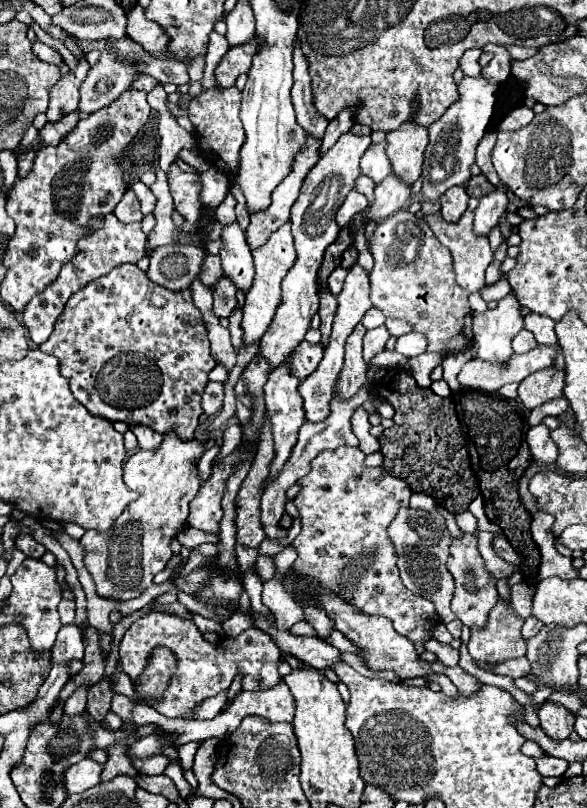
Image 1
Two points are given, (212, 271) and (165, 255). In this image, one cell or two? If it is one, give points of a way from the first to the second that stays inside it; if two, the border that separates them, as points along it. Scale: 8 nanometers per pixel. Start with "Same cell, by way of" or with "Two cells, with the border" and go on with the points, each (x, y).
Two cells, with the border (198, 279), (198, 276), (200, 275), (200, 268), (203, 267), (204, 248)

